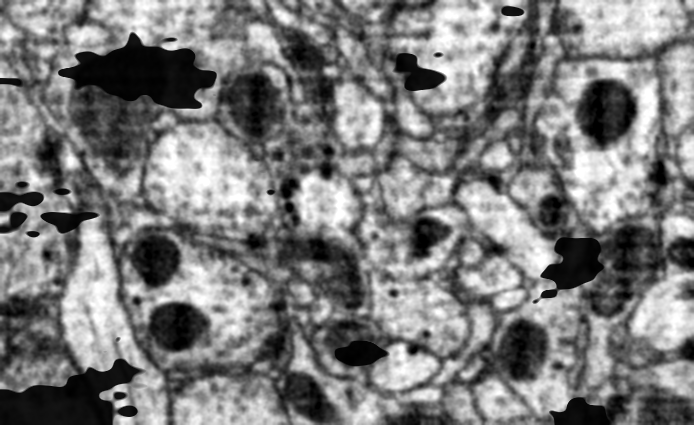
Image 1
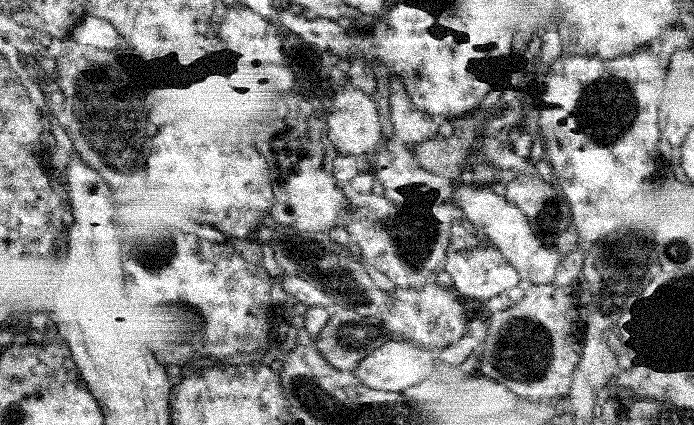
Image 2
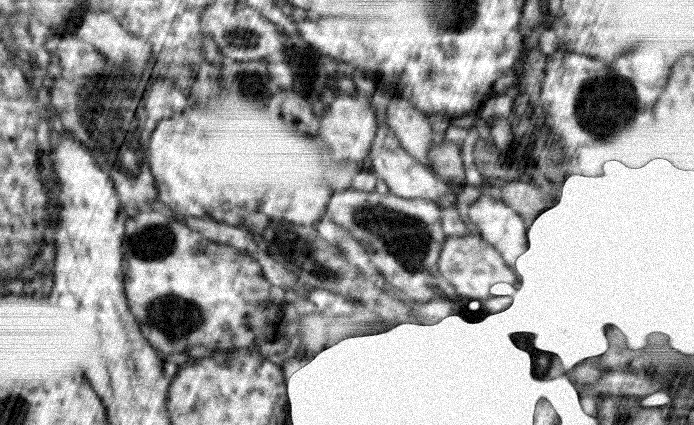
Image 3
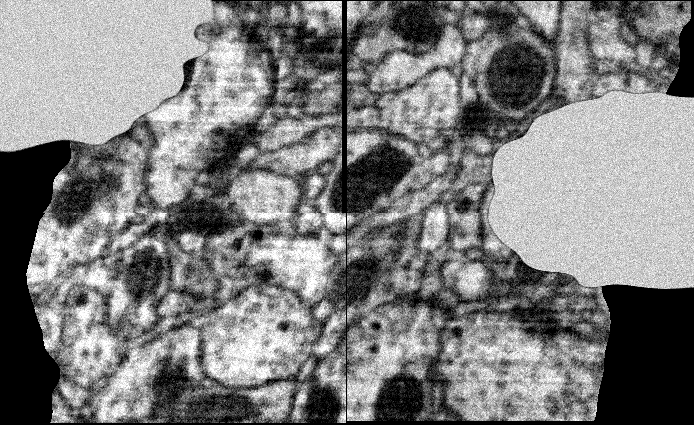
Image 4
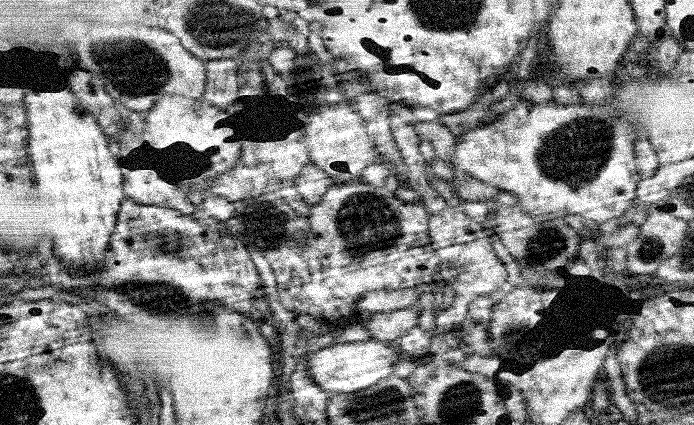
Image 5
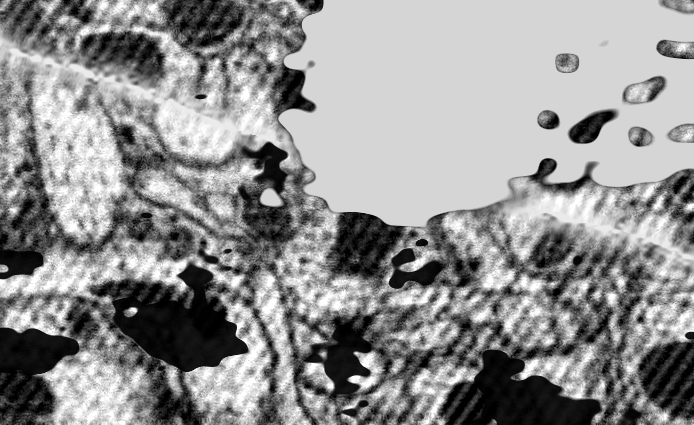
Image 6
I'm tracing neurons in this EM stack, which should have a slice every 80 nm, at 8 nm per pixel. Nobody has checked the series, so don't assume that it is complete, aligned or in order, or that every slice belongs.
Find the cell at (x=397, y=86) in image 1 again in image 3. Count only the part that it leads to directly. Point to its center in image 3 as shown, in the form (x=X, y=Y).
(x=414, y=129)

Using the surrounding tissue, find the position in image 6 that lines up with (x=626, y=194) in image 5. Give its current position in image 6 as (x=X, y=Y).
(x=618, y=192)

